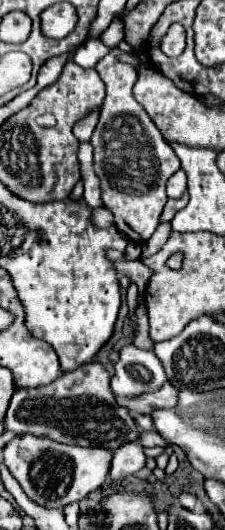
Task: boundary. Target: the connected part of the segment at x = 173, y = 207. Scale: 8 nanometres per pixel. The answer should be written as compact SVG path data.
M187 194L183 198L179 198L179 200L167 200L167 204L163 208L163 214L161 214L161 222L171 222L173 216L185 206L187 206Z

